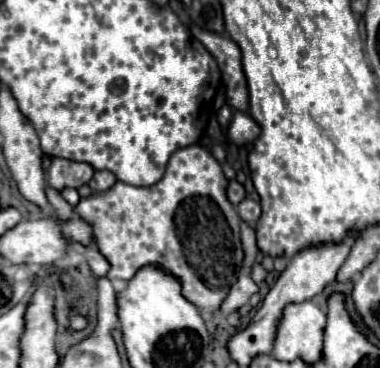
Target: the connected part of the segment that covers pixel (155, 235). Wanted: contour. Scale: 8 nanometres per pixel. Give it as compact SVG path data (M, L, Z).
M194 144L194 146L188 146L188 148L182 148L178 152L172 154L170 162L168 162L168 168L166 168L166 174L164 178L154 184L154 186L148 186L148 188L140 188L140 186L130 186L126 182L116 182L110 190L106 192L92 192L90 196L86 198L80 198L80 202L76 206L72 206L74 214L78 214L80 218L84 218L86 222L90 222L94 226L94 238L96 238L96 246L100 250L100 254L110 262L110 272L108 272L108 278L114 280L114 278L122 278L122 280L132 280L134 274L144 268L144 266L156 266L156 268L162 268L166 272L170 272L182 286L182 294L184 298L188 298L192 304L196 304L198 308L204 308L204 310L218 310L218 306L222 304L222 300L226 298L226 290L230 290L232 282L236 280L236 270L240 268L240 262L244 258L244 252L242 252L242 244L240 244L240 226L238 226L238 214L234 210L234 206L228 202L226 198L226 178L222 174L222 168L220 168L220 162L202 146Z

